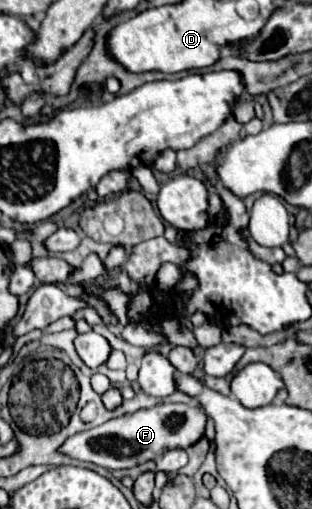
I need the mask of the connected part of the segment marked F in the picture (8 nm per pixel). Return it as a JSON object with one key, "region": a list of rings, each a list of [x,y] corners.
{"region":[[[160,404],[148,410],[138,410],[136,414],[130,416],[114,418],[98,428],[84,430],[76,436],[70,436],[58,450],[68,458],[80,462],[94,462],[110,470],[132,468],[136,464],[160,456],[164,450],[188,448],[196,444],[204,434],[204,426],[206,426],[206,414],[200,406]]]}

